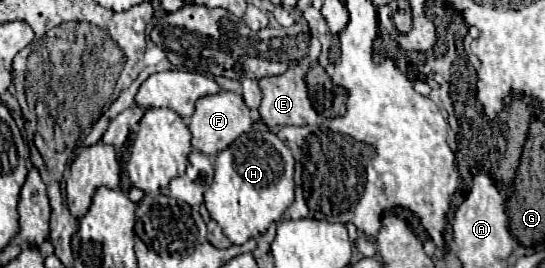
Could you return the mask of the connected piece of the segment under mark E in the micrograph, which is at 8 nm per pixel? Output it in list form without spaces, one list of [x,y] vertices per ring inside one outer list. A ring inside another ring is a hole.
[[[293,69],[277,77],[265,77],[259,81],[263,101],[259,107],[261,119],[269,129],[285,125],[317,125],[323,117],[313,109],[305,79]]]

